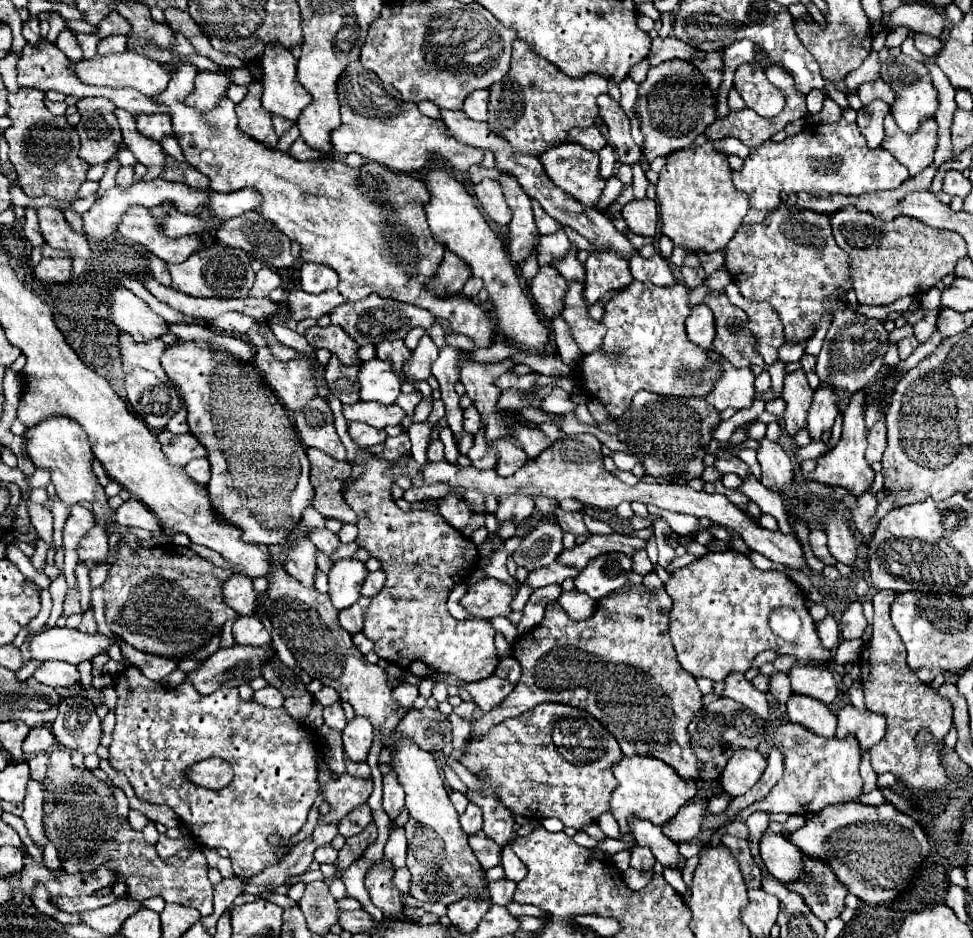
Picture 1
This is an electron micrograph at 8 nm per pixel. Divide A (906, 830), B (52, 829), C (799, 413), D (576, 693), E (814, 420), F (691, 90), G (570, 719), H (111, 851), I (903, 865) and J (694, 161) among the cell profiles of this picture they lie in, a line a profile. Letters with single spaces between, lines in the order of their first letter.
A I
B H
C
D
E
F
G
J

